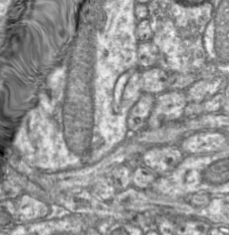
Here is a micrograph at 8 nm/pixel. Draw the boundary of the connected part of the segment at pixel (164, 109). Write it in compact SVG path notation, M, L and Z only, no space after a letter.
M166 90L156 95L146 129L156 129L168 122L181 120L187 103L186 93L183 90Z

